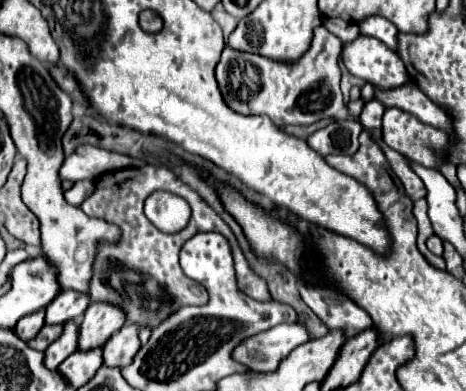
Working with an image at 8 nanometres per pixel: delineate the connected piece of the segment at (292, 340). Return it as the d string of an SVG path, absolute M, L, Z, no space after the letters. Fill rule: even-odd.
M300 322L280 324L268 332L248 338L234 350L234 360L256 372L274 372L278 364L300 344L308 342L308 328Z

